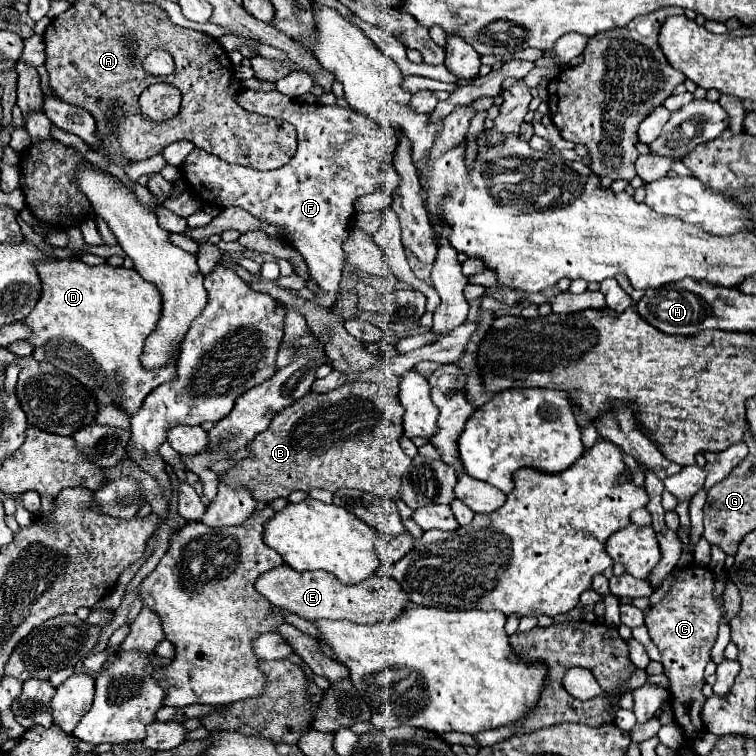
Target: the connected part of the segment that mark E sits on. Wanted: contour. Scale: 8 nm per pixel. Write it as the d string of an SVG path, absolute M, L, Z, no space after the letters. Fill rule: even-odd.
M283 564L281 568L273 568L267 574L261 574L255 582L255 588L273 606L285 608L307 620L327 618L327 620L349 620L355 624L371 624L387 618L397 618L403 612L403 608L409 604L407 594L391 578L375 576L361 584L345 586L325 570L297 572L287 564Z

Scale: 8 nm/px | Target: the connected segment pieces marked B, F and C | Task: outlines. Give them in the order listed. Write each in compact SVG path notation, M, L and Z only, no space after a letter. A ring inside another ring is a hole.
M351 382L327 394L309 392L287 410L281 410L273 418L271 426L257 434L249 444L253 456L239 460L231 470L219 474L219 480L231 482L231 486L247 486L255 500L265 504L275 498L287 498L291 492L309 492L313 488L329 492L339 488L357 488L381 498L399 498L401 476L411 466L411 458L407 458L399 446L399 438L403 436L403 412L405 410L397 398L379 398L379 384Z
M241 90L235 100L249 112L277 116L293 124L297 130L295 156L279 170L259 172L217 160L213 154L195 148L181 164L183 180L204 202L243 208L259 220L287 228L289 244L301 252L311 278L321 288L321 292L315 292L317 298L313 302L331 308L343 276L343 242L351 230L355 200L371 192L391 194L399 186L399 174L393 166L397 138L355 110L329 104L299 104L277 90ZM197 182L201 188L197 188Z
M691 564L687 568L681 568L679 572L675 570L669 592L665 594L663 600L651 606L651 612L645 618L649 636L663 656L665 676L671 682L669 690L671 690L671 706L675 720L685 730L687 738L693 738L697 736L697 732L703 730L703 722L699 716L701 706L705 702L705 696L701 694L701 688L705 684L703 670L705 664L709 662L709 650L713 648L717 638L719 618L731 620L733 616L737 616L737 610L741 608L739 592L731 582L727 584L723 606L715 602L711 592L713 592L713 574L709 572L709 568Z

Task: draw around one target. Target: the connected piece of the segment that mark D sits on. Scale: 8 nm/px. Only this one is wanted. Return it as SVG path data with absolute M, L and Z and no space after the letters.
M79 258L39 260L35 262L35 270L41 278L41 298L25 318L25 324L31 328L27 342L33 346L37 360L47 360L55 368L75 376L95 396L99 406L117 404L129 414L135 414L141 408L143 398L159 384L175 378L175 362L159 370L145 370L141 366L139 358L143 342L153 332L155 322L161 316L161 294L135 270L127 270L123 266L113 268L109 264L87 266Z

